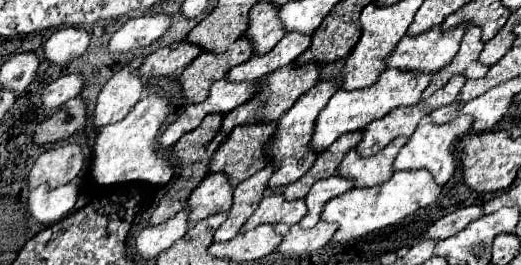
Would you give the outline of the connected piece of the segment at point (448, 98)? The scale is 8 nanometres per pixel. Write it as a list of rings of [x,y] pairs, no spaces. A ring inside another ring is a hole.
[[[457,74],[449,80],[447,86],[439,88],[431,98],[421,100],[415,106],[399,106],[399,108],[387,112],[383,118],[371,122],[371,126],[367,126],[363,130],[363,142],[359,142],[359,146],[355,150],[359,150],[359,154],[363,154],[363,156],[371,156],[371,154],[377,154],[379,150],[383,150],[387,146],[387,142],[395,140],[397,136],[411,136],[423,116],[457,100],[465,80],[467,78],[463,74]]]

